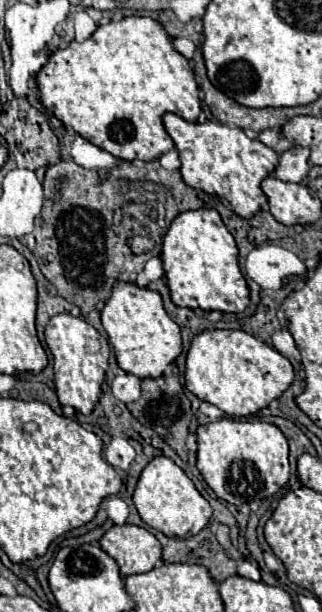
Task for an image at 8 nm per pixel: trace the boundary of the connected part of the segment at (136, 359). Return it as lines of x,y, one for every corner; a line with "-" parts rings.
117,281
109,301
101,311
101,323
109,335
109,343
115,349
119,367
139,379
161,377
165,367
171,365
181,353
181,331
177,323
165,313
161,295
157,291

